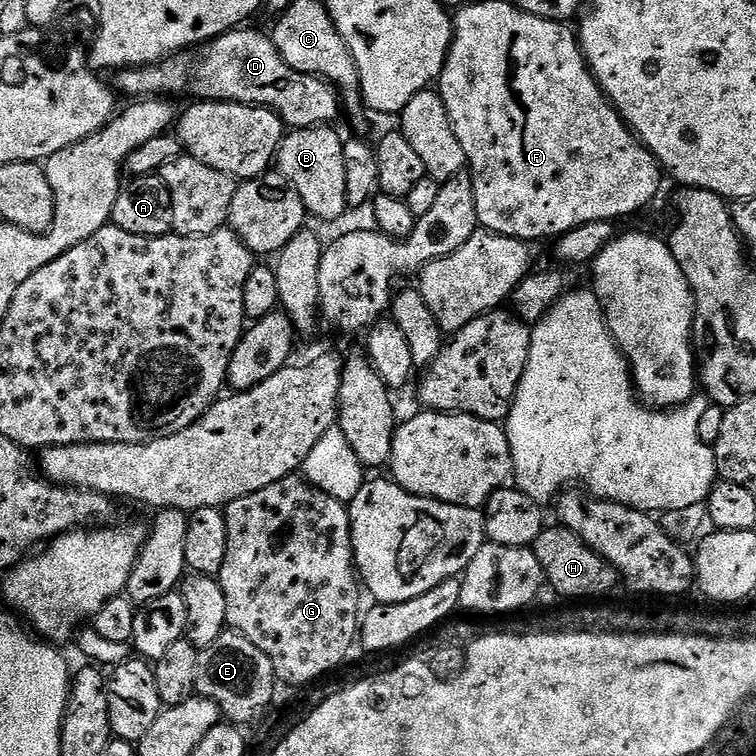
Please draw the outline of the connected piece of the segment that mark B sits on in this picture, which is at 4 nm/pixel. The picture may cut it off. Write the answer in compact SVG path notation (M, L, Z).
M332 126L323 128L297 128L289 131L280 143L274 161L282 178L302 198L304 211L320 220L340 220L349 211L346 194L346 162L344 140Z

